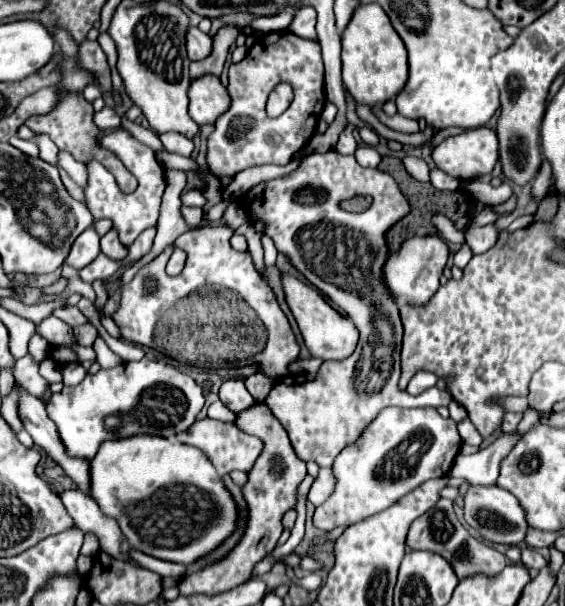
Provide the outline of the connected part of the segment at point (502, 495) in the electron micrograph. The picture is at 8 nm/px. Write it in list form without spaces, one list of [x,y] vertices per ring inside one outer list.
[[[470,487],[464,495],[464,519],[466,523],[476,529],[482,539],[490,543],[504,543],[504,545],[520,545],[526,539],[528,533],[528,521],[524,515],[524,507],[520,507],[520,501],[500,489],[500,487]]]

